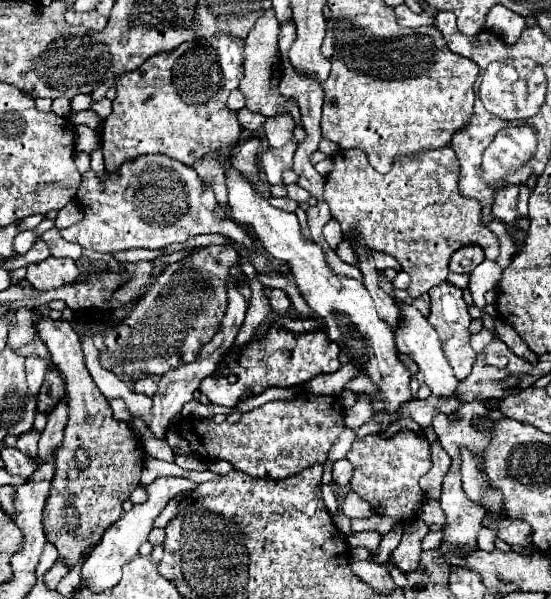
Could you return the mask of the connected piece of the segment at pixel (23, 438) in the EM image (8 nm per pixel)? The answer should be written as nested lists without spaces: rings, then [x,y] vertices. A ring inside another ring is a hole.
[[[32,428],[32,430],[28,430],[28,432],[24,432],[24,434],[18,436],[16,448],[20,452],[24,452],[26,456],[36,458],[38,456],[38,440],[40,440],[40,432],[36,428]]]

